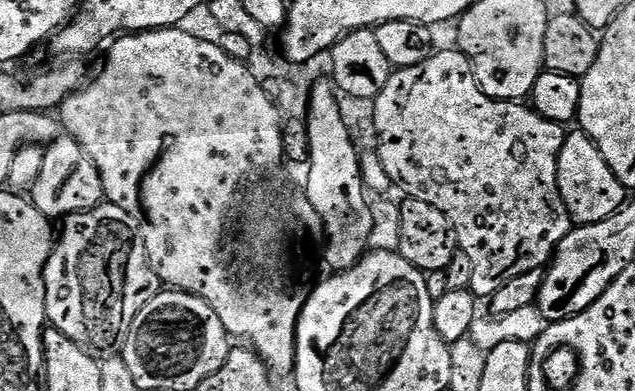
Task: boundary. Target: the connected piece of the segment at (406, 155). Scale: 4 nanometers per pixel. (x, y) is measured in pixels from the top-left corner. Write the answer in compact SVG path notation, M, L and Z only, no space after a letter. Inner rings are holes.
M438 50L422 64L391 71L384 90L380 90L380 94L372 101L374 132L378 135L376 151L384 170L388 170L391 185L398 186L398 183L402 183L405 195L409 199L428 202L428 206L436 206L436 210L440 210L440 214L444 214L448 222L452 222L460 251L468 254L468 259L472 261L472 282L469 289L475 297L489 298L496 294L496 290L500 290L500 286L504 286L504 282L512 282L512 278L520 278L520 274L528 274L528 270L545 269L553 260L554 252L560 246L561 240L572 229L572 221L564 206L564 198L558 185L558 155L568 132L567 129L562 129L565 127L559 121L544 118L525 103L493 100L491 96L484 94L484 90L478 85L470 59L460 50L453 51Z

